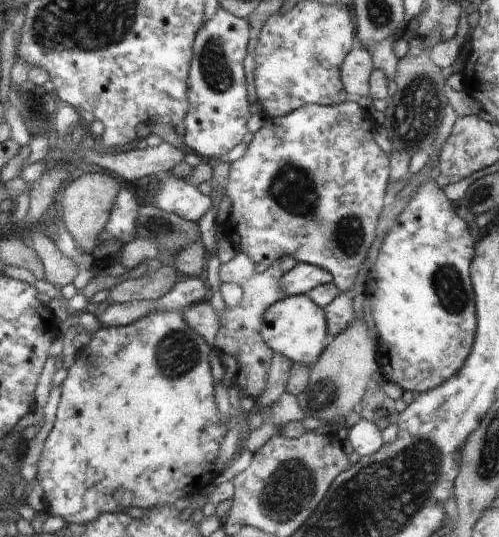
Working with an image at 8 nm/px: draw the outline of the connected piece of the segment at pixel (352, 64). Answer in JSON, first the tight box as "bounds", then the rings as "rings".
{"bounds":[340,44,372,96],"rings":[[[357,44],[340,67],[340,76],[347,93],[352,96],[368,96],[371,74],[372,58],[364,45]]]}

